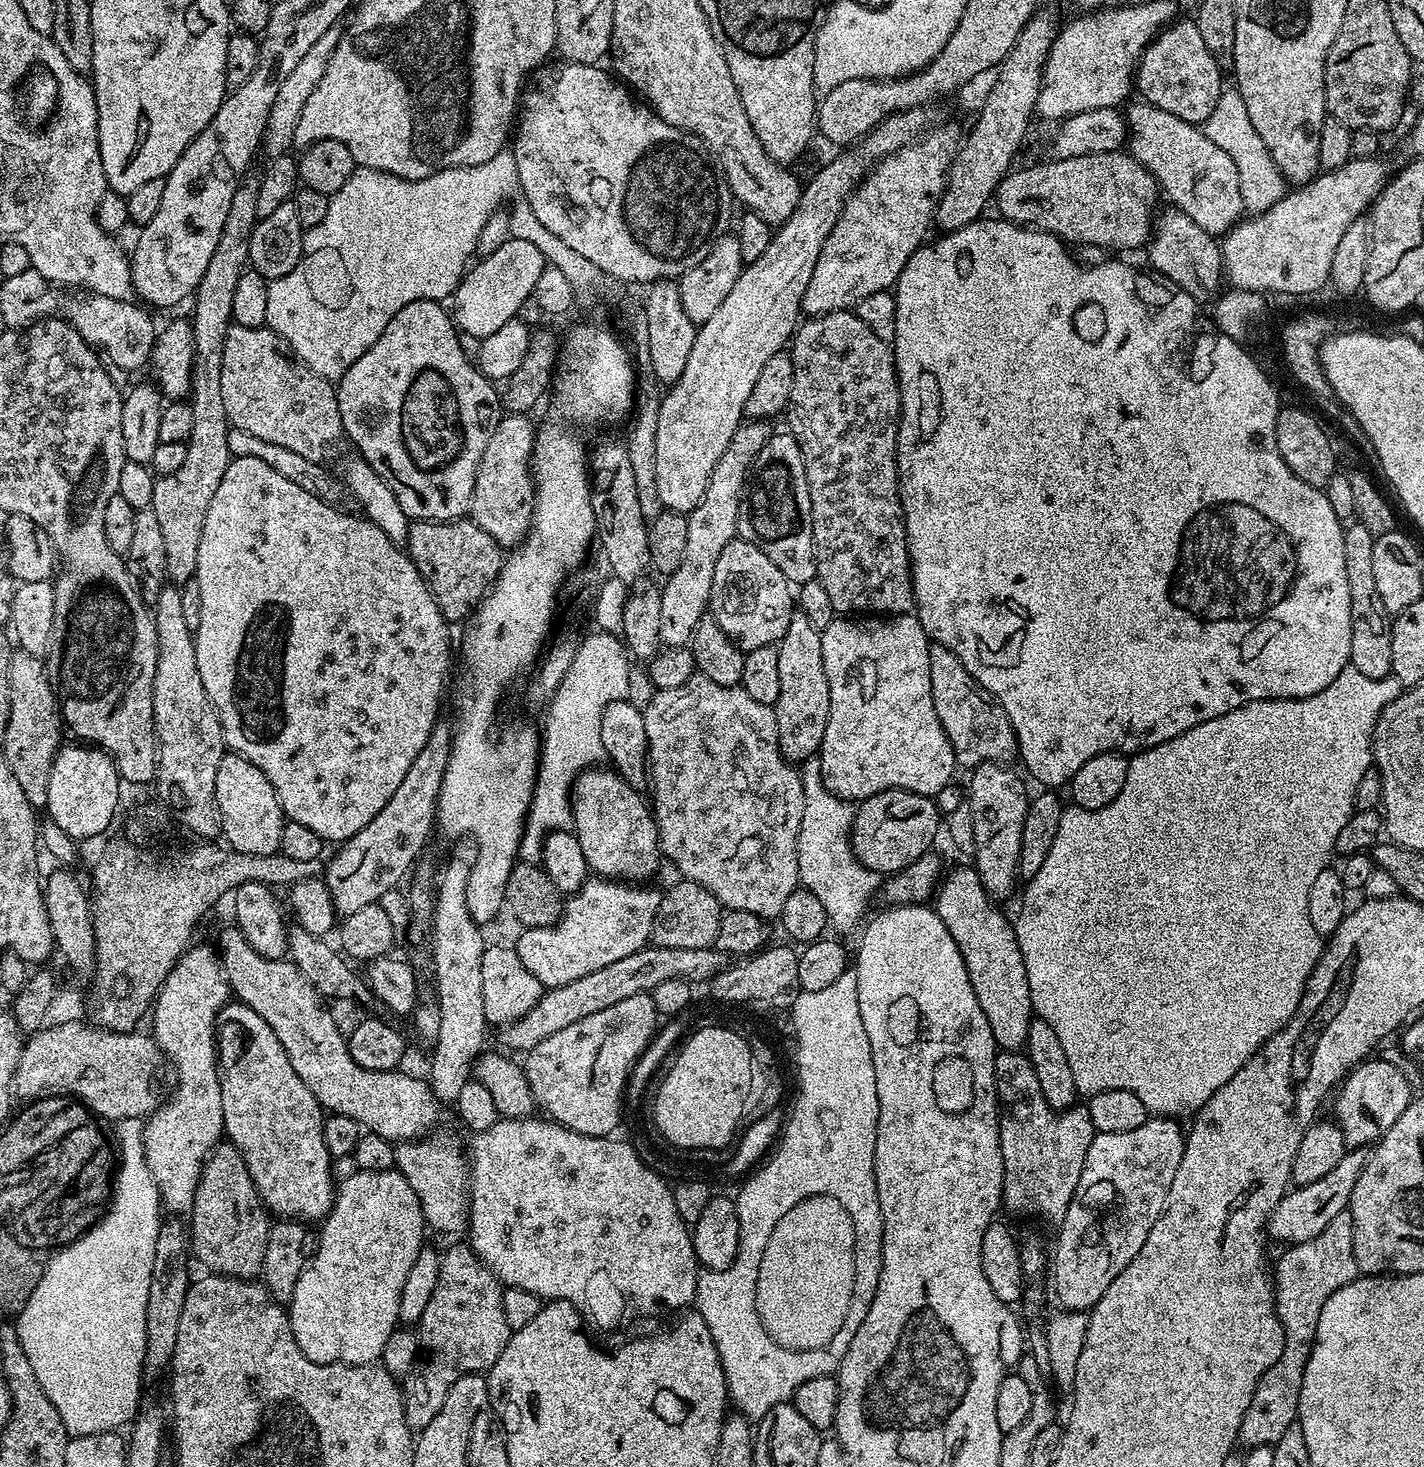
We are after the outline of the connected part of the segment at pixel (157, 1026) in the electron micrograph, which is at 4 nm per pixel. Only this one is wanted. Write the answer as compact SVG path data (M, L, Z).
M189 947L188 951L177 960L174 967L170 970L170 974L164 979L164 984L160 987L160 993L156 995L154 1007L150 1012L150 1021L152 1020L151 1035L157 1044L164 1051L165 1057L176 1067L176 1072L180 1075L180 1085L176 1088L172 1100L165 1099L160 1107L152 1113L151 1116L144 1120L144 1157L146 1158L146 1166L150 1166L150 1174L154 1176L154 1182L158 1186L158 1194L160 1195L160 1203L163 1211L168 1214L180 1214L176 1212L191 1213L192 1203L194 1202L194 1194L196 1187L200 1181L200 1175L204 1169L204 1162L212 1155L212 1151L221 1143L224 1136L224 1115L222 1114L222 1086L220 1085L220 1074L218 1071L218 1053L216 1050L216 1019L218 1014L224 1008L225 1004L230 1000L230 989L228 987L228 979L224 973L224 968L220 965L219 955L215 951L212 952L208 948Z

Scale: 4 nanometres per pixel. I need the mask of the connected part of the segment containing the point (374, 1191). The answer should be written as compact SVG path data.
M395 1170L390 1172L356 1171L351 1174L350 1178L339 1181L334 1192L332 1208L324 1217L322 1227L324 1229L318 1232L316 1251L312 1253L308 1267L298 1278L298 1286L294 1286L292 1303L286 1308L288 1321L292 1323L294 1330L294 1338L302 1350L302 1354L306 1354L306 1358L310 1358L310 1362L315 1364L371 1364L379 1361L382 1346L386 1346L386 1338L390 1338L390 1334L398 1327L398 1298L402 1298L402 1285L406 1282L406 1274L410 1274L410 1266L414 1266L414 1258L418 1258L420 1249L426 1244L426 1240L424 1240L426 1225L418 1202L418 1194L414 1194L410 1182L406 1182L406 1178L401 1172Z

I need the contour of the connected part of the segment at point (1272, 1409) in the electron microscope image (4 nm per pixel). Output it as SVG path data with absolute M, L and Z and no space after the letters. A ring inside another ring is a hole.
M1348 1211L1338 1214L1338 1218L1333 1218L1330 1226L1326 1226L1326 1230L1322 1230L1322 1234L1317 1234L1315 1238L1310 1238L1310 1242L1302 1242L1301 1244L1293 1244L1283 1249L1284 1253L1280 1256L1280 1261L1274 1264L1274 1291L1276 1293L1276 1314L1280 1318L1280 1324L1284 1328L1285 1334L1285 1350L1278 1358L1278 1362L1274 1362L1274 1366L1270 1366L1263 1374L1256 1387L1254 1398L1250 1402L1250 1406L1246 1410L1246 1414L1242 1418L1242 1426L1238 1437L1241 1445L1246 1444L1249 1449L1257 1448L1260 1444L1274 1446L1278 1442L1278 1438L1282 1438L1282 1434L1286 1434L1286 1430L1290 1430L1290 1426L1297 1423L1298 1413L1300 1411L1300 1395L1302 1394L1302 1374L1306 1374L1306 1362L1310 1358L1310 1350L1316 1343L1316 1331L1318 1330L1318 1314L1322 1314L1322 1306L1326 1306L1326 1298L1330 1298L1330 1294L1334 1294L1334 1290L1342 1290L1342 1286L1346 1286L1351 1280L1356 1279L1358 1269L1356 1267L1356 1259L1354 1258L1354 1226L1352 1225L1352 1215Z

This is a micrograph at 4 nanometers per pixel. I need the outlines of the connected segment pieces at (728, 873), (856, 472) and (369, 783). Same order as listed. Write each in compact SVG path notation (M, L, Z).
M699 674L692 675L682 686L674 686L674 690L665 688L653 691L648 705L642 711L646 722L646 742L648 743L648 778L650 781L650 807L656 817L656 829L660 835L660 851L665 857L672 859L674 867L685 880L698 882L698 886L706 886L714 898L725 908L746 910L749 914L758 914L764 920L775 921L782 914L782 906L786 906L786 898L794 894L800 884L798 874L798 830L802 826L802 778L800 769L789 762L778 746L778 722L776 710L771 704L757 702L750 698L742 687L727 688L718 686L718 682L710 682L710 678Z
M845 310L842 312L827 312L824 316L813 316L805 319L797 327L790 341L790 355L794 362L794 386L790 390L790 402L786 409L786 417L788 416L787 431L798 442L798 446L802 450L802 458L806 462L806 482L810 490L810 514L812 515L814 546L816 547L816 579L822 582L822 587L826 589L826 594L829 595L830 602L834 602L834 610L837 614L864 612L860 614L909 615L915 609L916 598L914 596L914 586L912 585L912 560L908 556L908 535L906 534L906 526L904 525L904 507L900 501L900 475L898 474L898 466L896 465L896 443L898 442L898 430L900 429L900 383L896 377L896 354L893 345L889 341L878 338L878 334L874 334L874 330L870 330L870 326L866 326L866 322L862 322L862 318L858 318L855 311Z
M237 456L226 466L226 474L222 474L222 482L218 485L214 498L210 498L210 510L206 510L206 523L202 526L202 542L198 542L198 566L194 577L194 581L198 584L198 590L201 591L201 622L194 634L196 637L198 674L202 674L202 686L210 698L210 702L216 707L216 713L224 731L225 745L235 755L245 756L247 760L254 762L254 766L258 766L258 770L262 770L262 774L266 774L266 778L270 778L270 786L274 786L280 809L284 812L287 819L298 822L301 826L308 827L309 830L314 830L314 834L318 834L325 842L332 842L332 840L343 842L348 840L354 834L358 834L358 830L362 830L362 826L366 826L366 822L370 822L370 818L374 818L374 814L378 814L378 810L382 810L382 806L386 806L388 796L394 794L394 790L398 790L399 784L402 783L402 778L406 778L406 770L410 770L410 766L404 766L404 762L406 760L414 760L414 758L410 758L410 754L412 754L412 746L416 746L416 744L410 744L408 736L430 738L430 732L422 732L420 728L434 730L436 725L438 718L424 718L424 714L394 714L388 706L384 706L376 698L442 698L446 681L438 674L450 674L450 669L452 668L452 636L448 633L450 621L442 616L436 601L436 595L428 589L428 583L422 578L418 566L412 561L407 551L397 541L386 538L386 534L382 530L378 530L378 526L374 526L374 522L370 522L363 515L351 516L352 514L351 511L338 508L334 504L322 502L322 498L314 498L314 494L309 494L307 490L302 490L302 486L298 486L295 482L290 482L290 478L278 474L278 470L272 469L271 466L266 466L266 462L262 462L262 458L242 458Z

